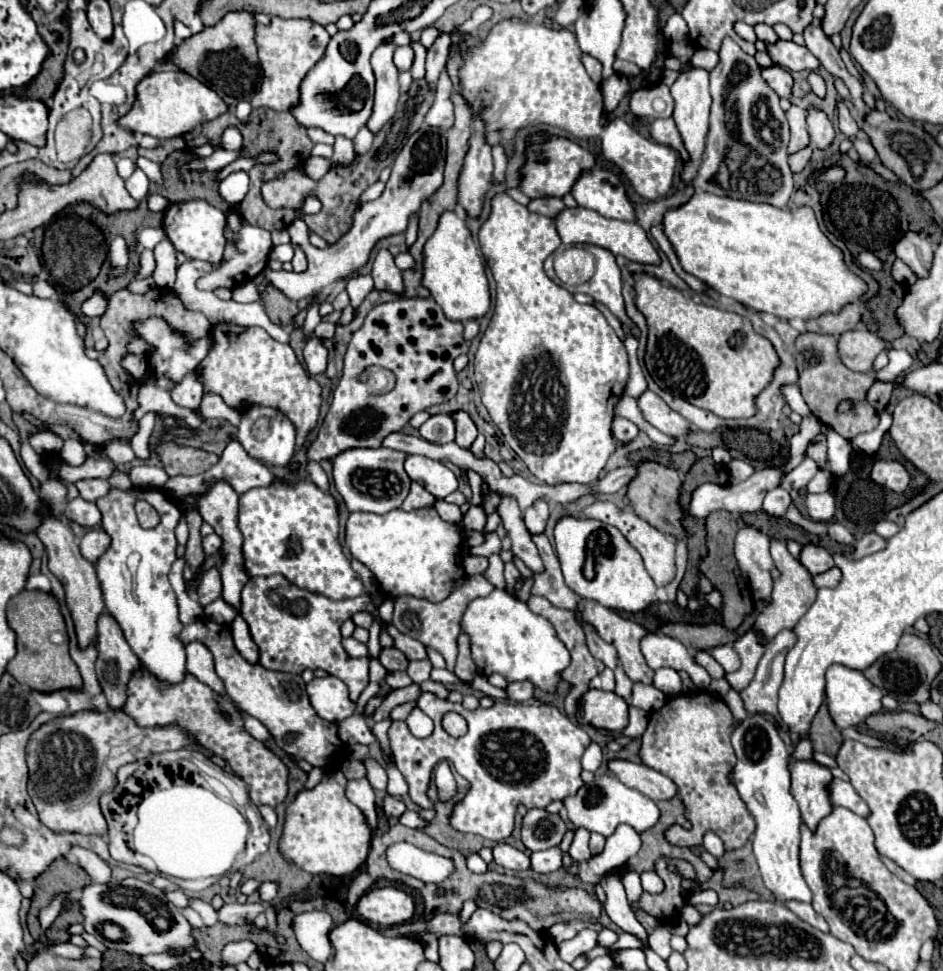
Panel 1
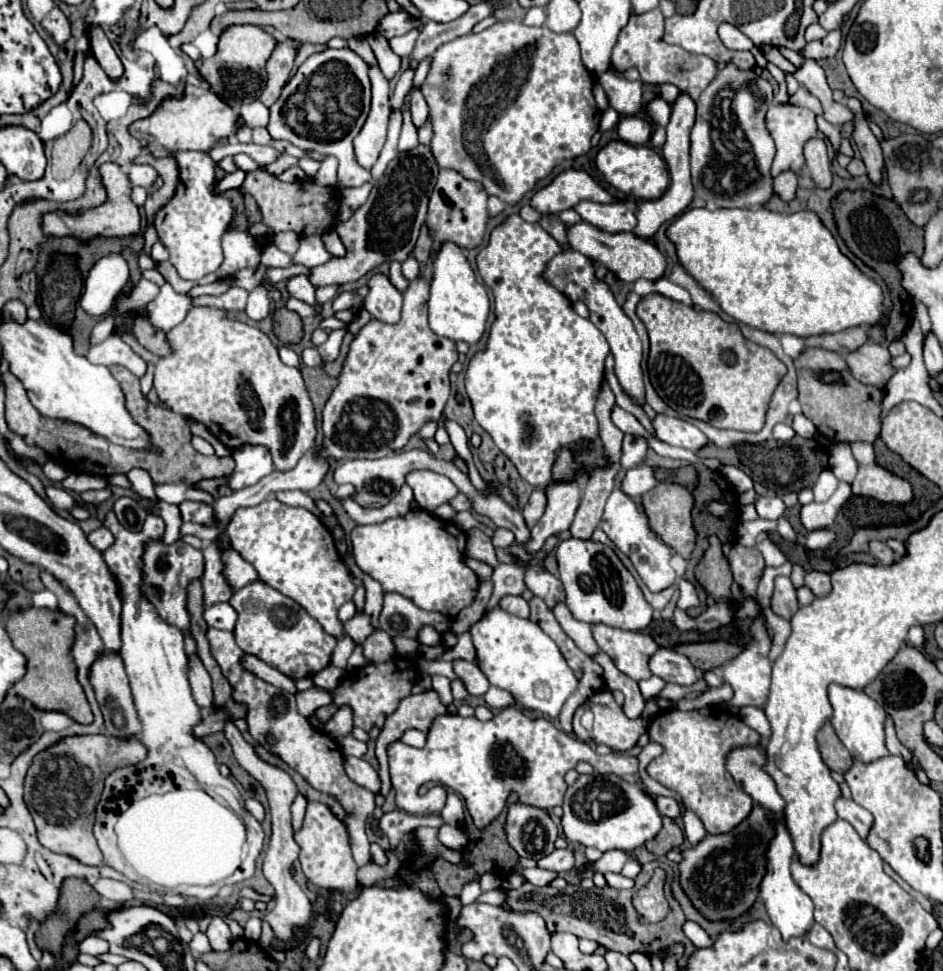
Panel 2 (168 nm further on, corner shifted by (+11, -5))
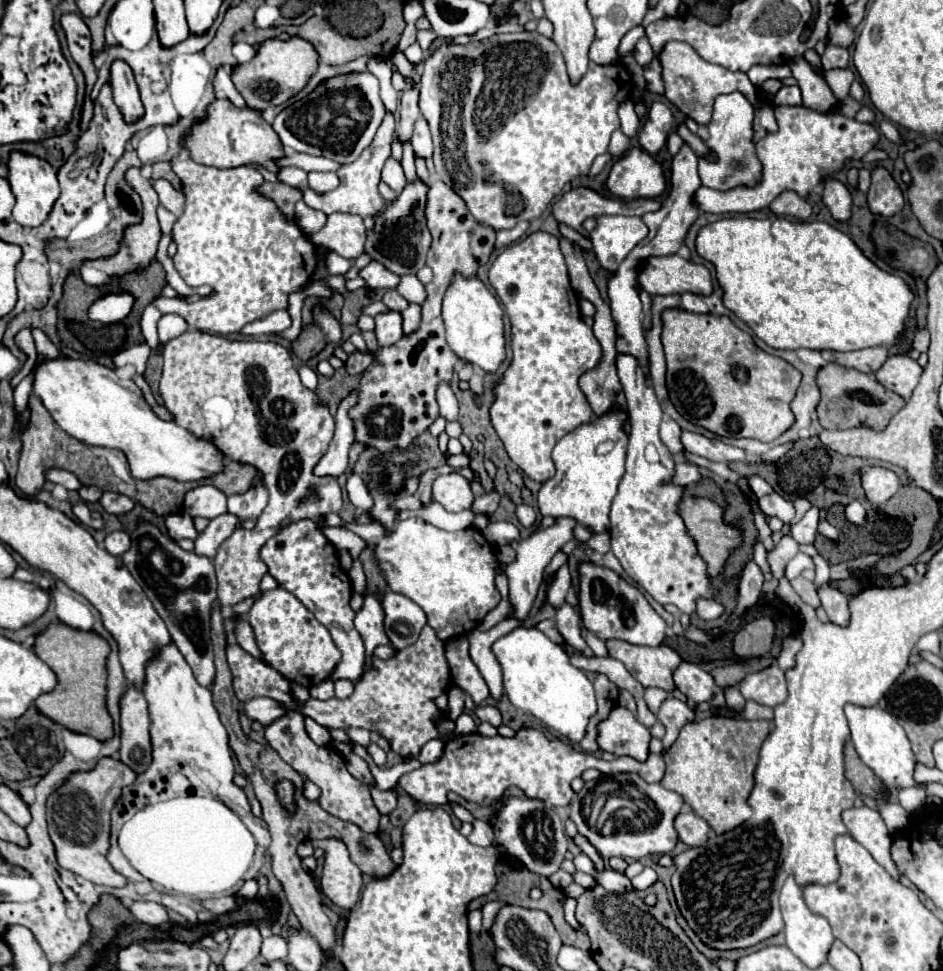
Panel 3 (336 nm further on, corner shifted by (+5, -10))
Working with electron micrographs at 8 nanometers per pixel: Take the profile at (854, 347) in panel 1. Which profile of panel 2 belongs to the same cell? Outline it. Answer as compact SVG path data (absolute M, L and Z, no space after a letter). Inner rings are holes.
M873 341L865 343L859 351L845 355L845 361L857 381L881 389L897 373L897 369L891 365L891 353L887 345L877 345Z

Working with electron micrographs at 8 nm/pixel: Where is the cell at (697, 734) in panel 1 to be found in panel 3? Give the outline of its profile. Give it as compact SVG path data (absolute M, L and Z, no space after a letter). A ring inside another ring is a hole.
M711 716L699 722L689 722L681 728L679 738L665 754L665 776L661 784L667 790L683 796L685 804L717 832L729 832L741 826L751 816L749 796L755 786L755 768L759 750L769 734L767 720L735 720L725 716Z

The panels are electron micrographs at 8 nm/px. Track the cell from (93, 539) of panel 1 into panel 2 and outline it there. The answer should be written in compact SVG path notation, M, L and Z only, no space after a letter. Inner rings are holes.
M99 527L99 529L95 529L93 533L89 533L89 543L91 543L95 549L105 551L105 549L109 549L109 547L115 543L115 539L113 539L113 533L111 533L107 527Z

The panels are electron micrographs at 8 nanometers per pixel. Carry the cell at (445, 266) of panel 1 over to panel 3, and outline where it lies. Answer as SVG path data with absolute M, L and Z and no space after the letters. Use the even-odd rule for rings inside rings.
M453 274L451 278L451 284L445 292L445 298L443 298L443 322L445 322L445 330L447 330L447 344L449 348L461 358L461 360L467 360L467 362L473 362L477 366L481 366L483 370L497 370L499 364L503 362L505 358L505 336L503 336L503 310L497 302L497 298L485 288L485 284L477 278L477 276L461 276L461 274Z

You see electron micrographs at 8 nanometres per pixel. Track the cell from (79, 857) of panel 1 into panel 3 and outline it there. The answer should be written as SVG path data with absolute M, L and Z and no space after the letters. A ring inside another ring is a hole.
M127 902L127 908L129 908L129 912L133 914L135 920L139 920L143 924L149 924L153 928L161 926L163 922L169 922L169 916L167 916L167 912L161 904L155 904L155 902Z

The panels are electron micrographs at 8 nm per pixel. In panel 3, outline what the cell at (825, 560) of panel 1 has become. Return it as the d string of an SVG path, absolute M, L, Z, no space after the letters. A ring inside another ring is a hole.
M821 586L819 588L819 598L821 598L821 606L825 608L829 620L839 624L839 626L847 626L849 608L847 608L845 594L841 590L833 588L833 586Z

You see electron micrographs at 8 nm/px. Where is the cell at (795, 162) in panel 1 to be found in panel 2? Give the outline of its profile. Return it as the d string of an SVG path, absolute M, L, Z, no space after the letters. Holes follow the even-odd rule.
M785 171L773 179L773 193L783 201L793 201L797 191L797 175L793 171Z

